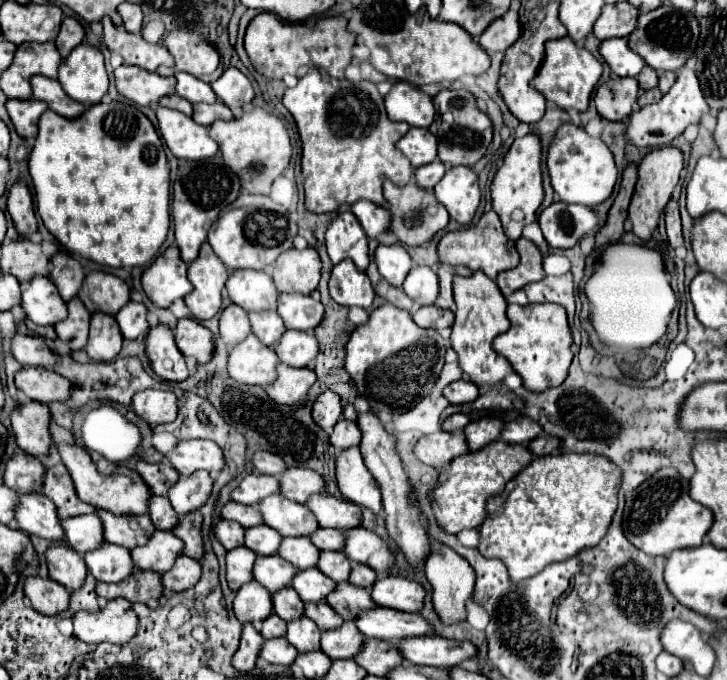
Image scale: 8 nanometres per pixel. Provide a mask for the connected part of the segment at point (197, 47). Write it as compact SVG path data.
M174 28L166 32L162 42L168 52L174 56L176 64L172 68L160 66L156 72L160 76L172 76L176 72L188 72L202 82L214 82L222 72L224 64L214 44L210 44L202 34L186 30L186 28Z

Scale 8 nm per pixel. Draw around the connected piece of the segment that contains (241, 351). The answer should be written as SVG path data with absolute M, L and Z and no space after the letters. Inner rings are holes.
M248 336L242 344L236 344L228 358L228 372L240 384L266 388L276 380L278 356L272 348L260 344L256 336Z

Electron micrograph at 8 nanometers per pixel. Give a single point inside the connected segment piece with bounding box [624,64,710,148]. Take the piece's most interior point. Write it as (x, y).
(655, 126)

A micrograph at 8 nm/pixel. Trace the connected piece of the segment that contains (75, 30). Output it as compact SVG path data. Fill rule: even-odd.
M64 18L60 26L60 34L56 38L56 46L62 58L66 58L80 42L84 40L84 28L76 18Z

